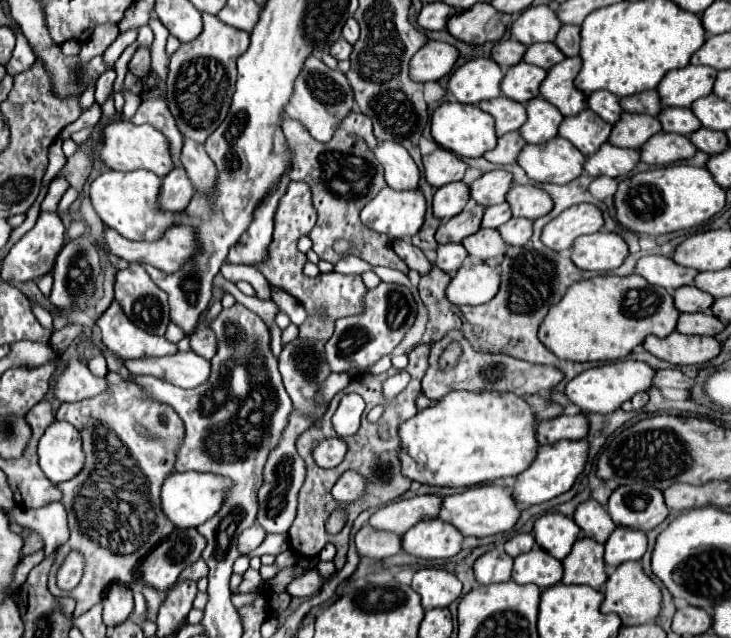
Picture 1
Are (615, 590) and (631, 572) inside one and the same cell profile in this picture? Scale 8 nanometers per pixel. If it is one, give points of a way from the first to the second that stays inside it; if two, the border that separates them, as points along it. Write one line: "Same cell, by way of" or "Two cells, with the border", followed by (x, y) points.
Same cell, by way of (616, 591)

